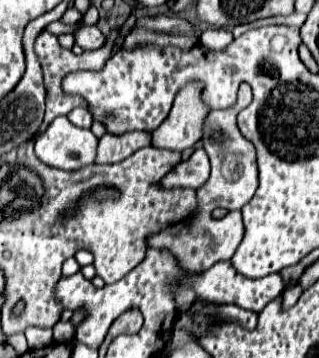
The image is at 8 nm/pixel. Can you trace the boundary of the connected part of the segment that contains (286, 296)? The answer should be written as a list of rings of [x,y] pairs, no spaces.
[[[295,285],[295,287],[291,287],[291,289],[287,289],[285,293],[283,293],[283,311],[287,311],[287,309],[291,309],[295,303],[297,303],[297,299],[301,297],[301,293],[303,293],[303,289],[301,289],[301,285]]]

